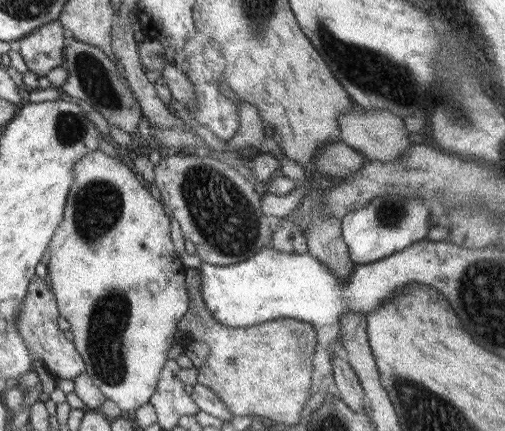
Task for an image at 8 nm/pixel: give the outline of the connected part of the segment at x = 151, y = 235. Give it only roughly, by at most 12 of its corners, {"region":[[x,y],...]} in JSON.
{"region":[[98,149],[46,250],[85,373],[134,410],[188,308],[166,209]]}

